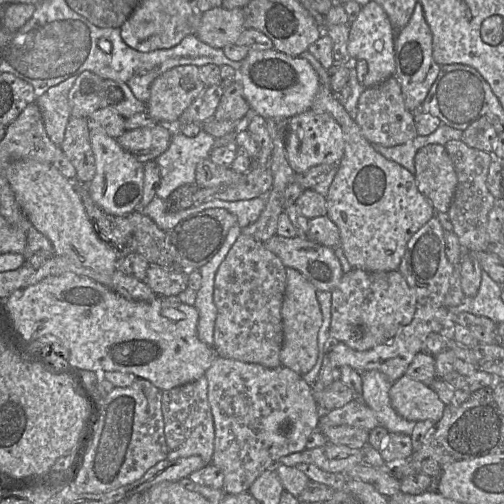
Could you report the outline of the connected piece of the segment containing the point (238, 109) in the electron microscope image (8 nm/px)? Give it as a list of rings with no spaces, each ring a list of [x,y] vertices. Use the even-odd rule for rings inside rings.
[[[236,79],[224,90],[213,118],[218,121],[238,122],[248,118],[251,113],[251,108],[244,96],[242,83]]]

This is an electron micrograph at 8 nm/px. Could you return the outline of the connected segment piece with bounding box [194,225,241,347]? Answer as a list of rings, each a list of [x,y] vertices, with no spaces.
[[[239,225],[231,227],[219,251],[208,263],[199,269],[201,274],[201,287],[197,292],[194,303],[199,313],[197,333],[199,339],[208,346],[213,347],[213,334],[217,317],[217,308],[213,300],[215,275],[220,264],[240,234],[241,227]]]

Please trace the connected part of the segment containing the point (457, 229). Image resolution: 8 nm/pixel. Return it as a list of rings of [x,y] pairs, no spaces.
[[[450,140],[444,147],[457,175],[457,187],[447,212],[453,232],[464,251],[488,251],[488,216],[496,200],[487,187],[487,176],[493,154],[472,148],[462,140]]]

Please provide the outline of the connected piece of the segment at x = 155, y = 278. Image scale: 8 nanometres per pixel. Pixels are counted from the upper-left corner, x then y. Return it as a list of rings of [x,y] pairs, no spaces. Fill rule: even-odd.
[[[150,265],[145,283],[157,296],[177,296],[188,287],[187,273],[183,270],[169,271],[157,265]]]

